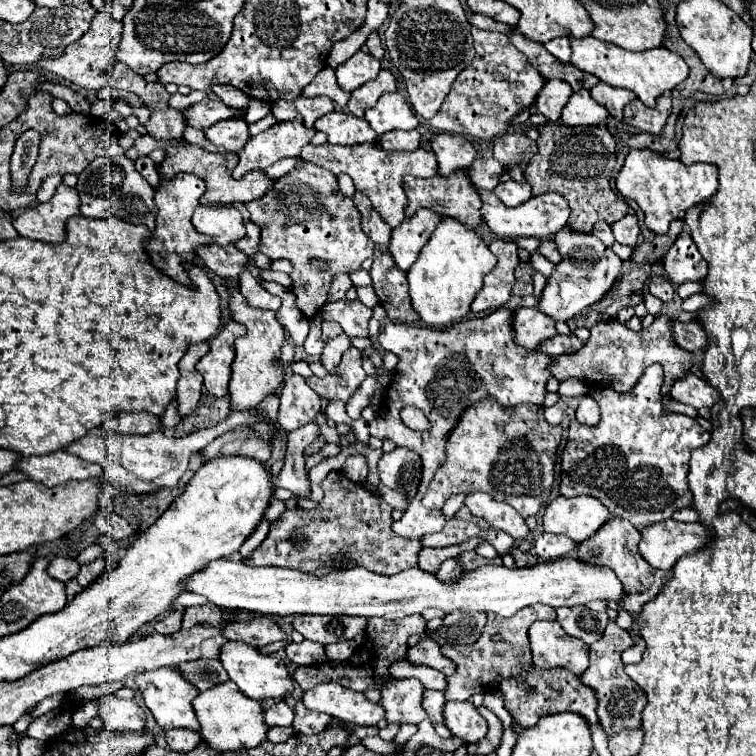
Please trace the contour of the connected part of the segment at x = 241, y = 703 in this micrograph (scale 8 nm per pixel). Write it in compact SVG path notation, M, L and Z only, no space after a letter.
M226 681L208 691L202 691L192 701L192 705L200 723L200 737L212 751L224 753L224 751L236 751L236 749L252 749L266 739L268 725L264 725L260 703L244 697L232 681Z

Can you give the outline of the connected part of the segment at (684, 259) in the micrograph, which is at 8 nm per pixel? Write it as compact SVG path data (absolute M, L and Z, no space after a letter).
M682 231L676 243L664 255L664 269L672 283L702 281L708 275L708 263L700 257L688 231Z

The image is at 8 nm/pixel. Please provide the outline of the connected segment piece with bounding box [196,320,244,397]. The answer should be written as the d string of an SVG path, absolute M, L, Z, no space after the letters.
M228 321L216 339L212 339L210 351L196 363L196 371L204 377L204 387L214 397L228 395L228 383L234 361L234 341L244 333L243 325Z

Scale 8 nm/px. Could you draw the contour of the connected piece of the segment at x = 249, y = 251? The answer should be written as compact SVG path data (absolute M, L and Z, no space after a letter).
M244 221L244 225L246 225L246 235L244 235L240 241L236 241L236 247L238 247L242 253L246 253L248 257L252 257L252 255L258 251L260 227L258 227L256 223L252 223L252 221Z

